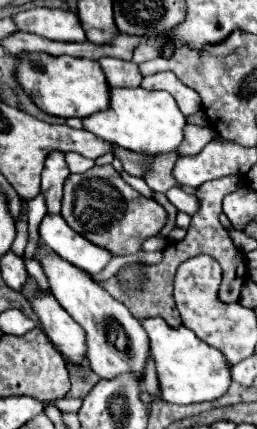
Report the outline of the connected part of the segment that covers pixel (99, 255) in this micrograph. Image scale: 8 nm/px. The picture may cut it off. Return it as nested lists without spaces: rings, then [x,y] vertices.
[[[60,214],[44,216],[44,220],[40,224],[40,238],[58,256],[76,264],[78,268],[82,268],[88,274],[100,274],[114,258],[106,248],[100,248],[98,244],[84,240],[84,236],[80,236],[76,230],[72,230]]]

